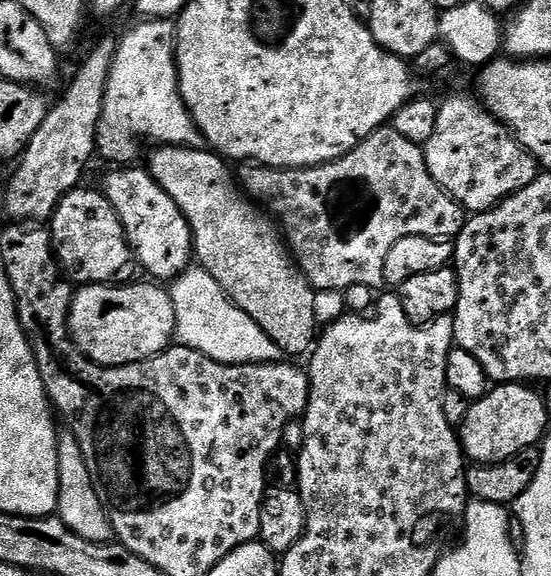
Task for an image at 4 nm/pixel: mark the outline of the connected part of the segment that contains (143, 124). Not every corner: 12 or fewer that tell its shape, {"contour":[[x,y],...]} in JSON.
{"contour":[[176,25],[119,36],[96,130],[99,158],[139,139],[200,147],[180,96]]}

